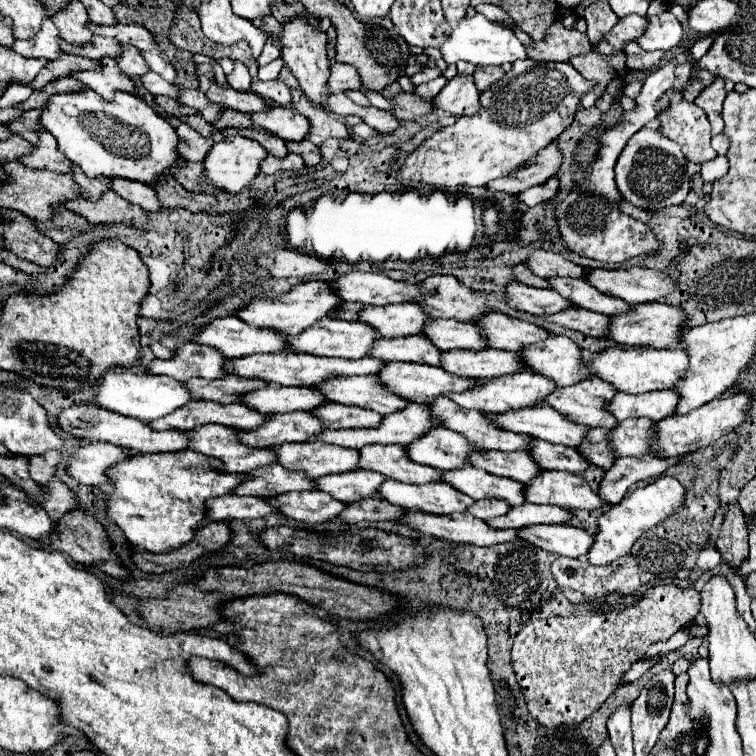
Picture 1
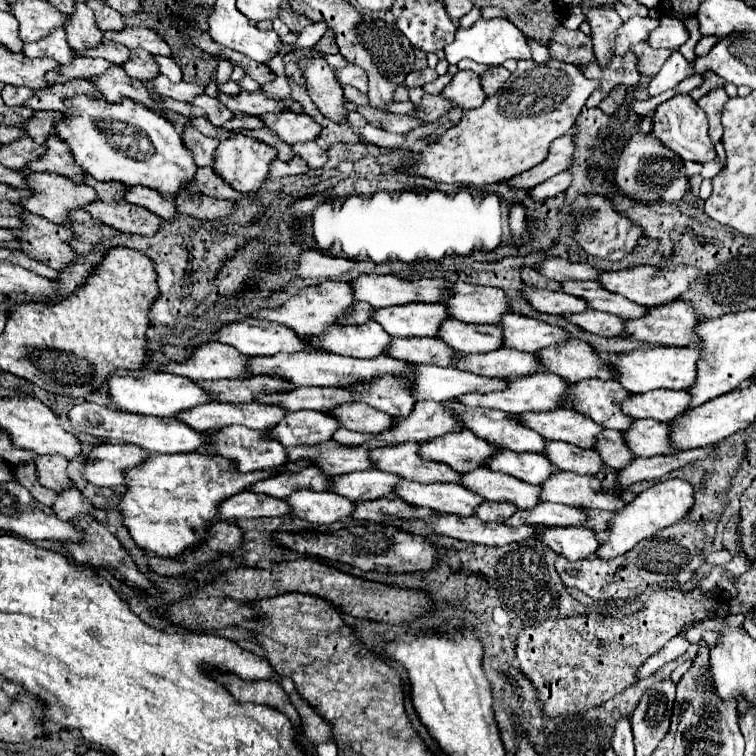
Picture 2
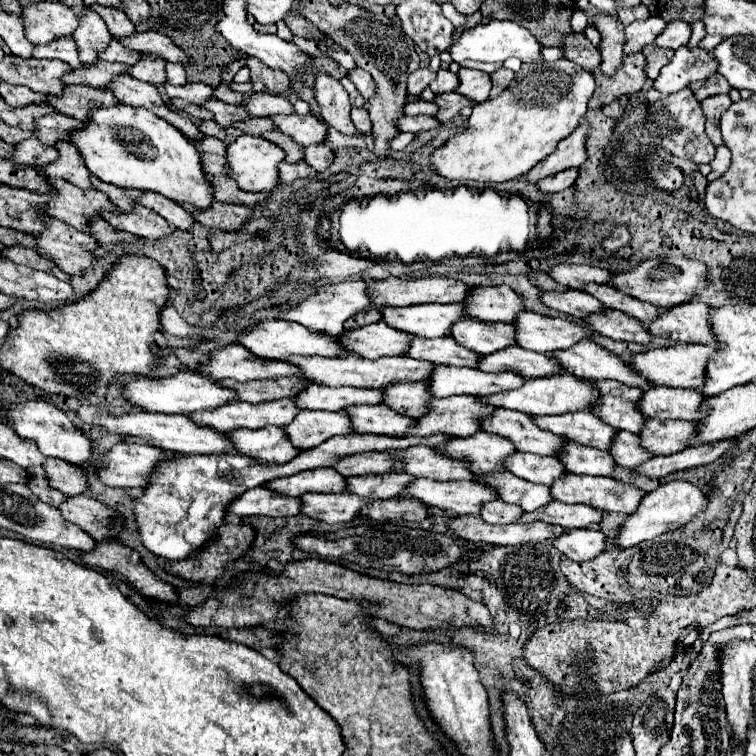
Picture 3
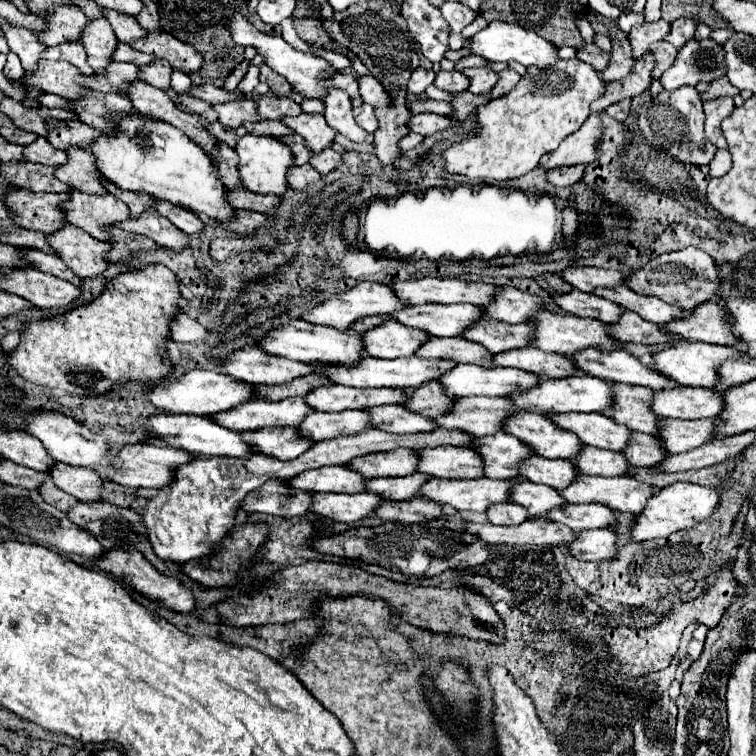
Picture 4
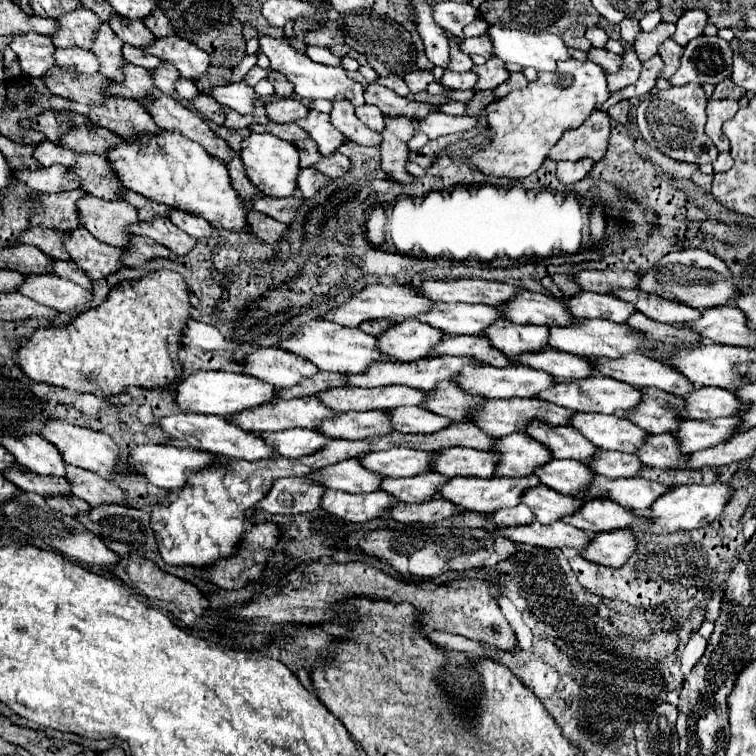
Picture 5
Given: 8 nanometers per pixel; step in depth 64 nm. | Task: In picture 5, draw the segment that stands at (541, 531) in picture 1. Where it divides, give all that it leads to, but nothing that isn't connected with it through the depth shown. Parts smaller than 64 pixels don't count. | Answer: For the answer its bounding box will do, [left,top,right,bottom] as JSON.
[578,530,636,568]

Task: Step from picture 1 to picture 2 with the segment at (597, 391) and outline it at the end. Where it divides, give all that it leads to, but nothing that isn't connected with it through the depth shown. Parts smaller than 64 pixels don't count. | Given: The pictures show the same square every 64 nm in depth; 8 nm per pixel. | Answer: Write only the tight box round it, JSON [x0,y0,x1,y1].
[562,378,632,430]

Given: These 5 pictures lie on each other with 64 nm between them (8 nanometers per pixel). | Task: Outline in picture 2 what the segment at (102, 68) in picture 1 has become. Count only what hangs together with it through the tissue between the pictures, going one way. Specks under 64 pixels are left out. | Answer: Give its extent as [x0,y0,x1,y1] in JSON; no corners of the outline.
[90,64,160,114]

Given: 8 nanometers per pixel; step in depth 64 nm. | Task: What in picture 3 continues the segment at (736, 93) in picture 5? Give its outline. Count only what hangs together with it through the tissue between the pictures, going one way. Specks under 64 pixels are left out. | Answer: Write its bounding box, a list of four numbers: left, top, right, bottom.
[694,74,730,100]

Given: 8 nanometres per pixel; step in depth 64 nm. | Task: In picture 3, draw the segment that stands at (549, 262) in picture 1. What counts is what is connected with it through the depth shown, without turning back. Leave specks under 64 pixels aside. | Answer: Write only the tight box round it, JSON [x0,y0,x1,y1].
[548,264,612,288]

